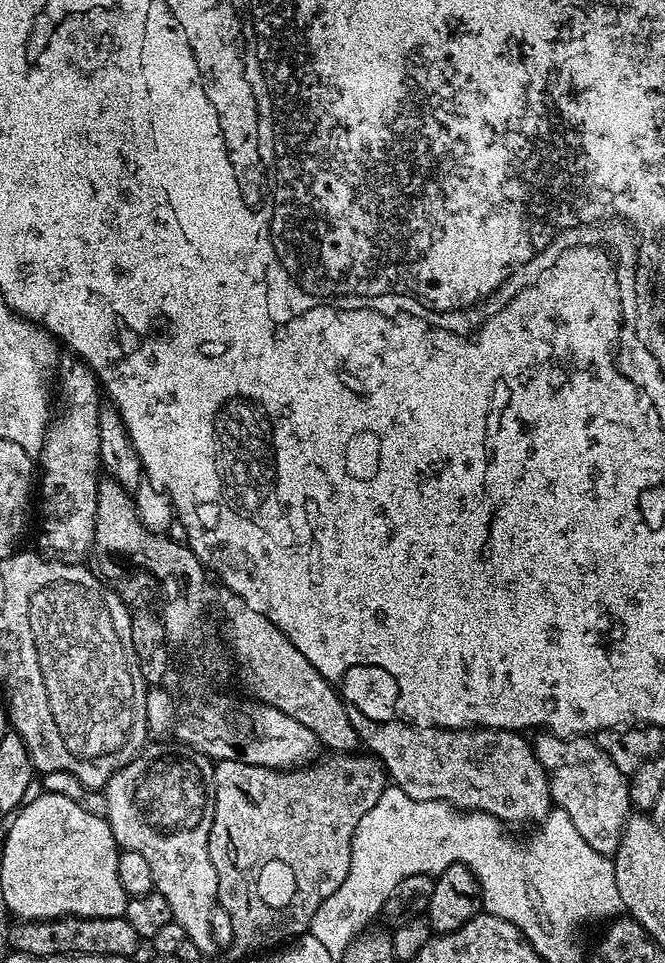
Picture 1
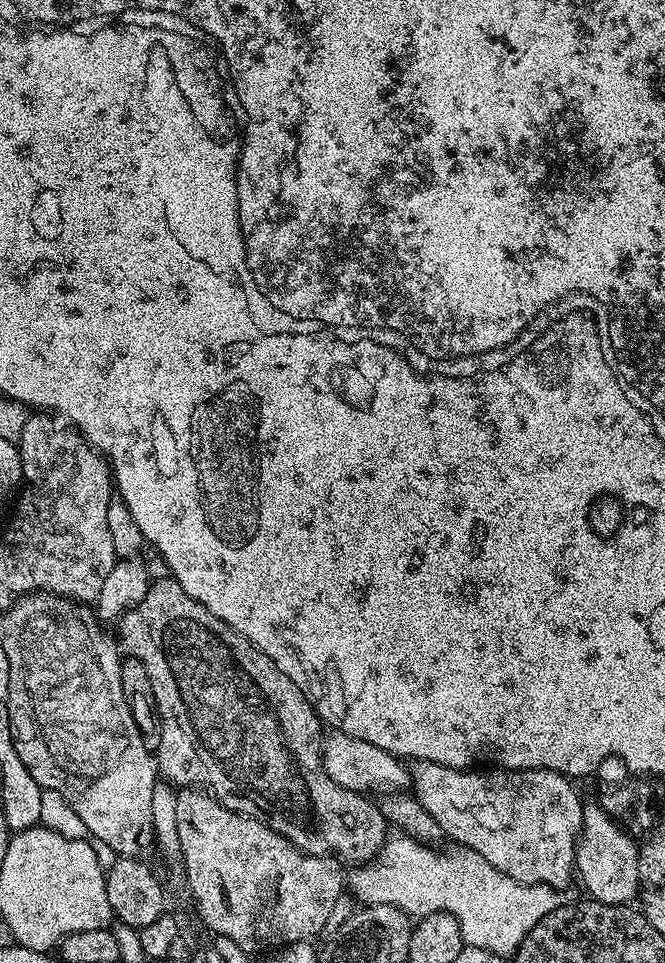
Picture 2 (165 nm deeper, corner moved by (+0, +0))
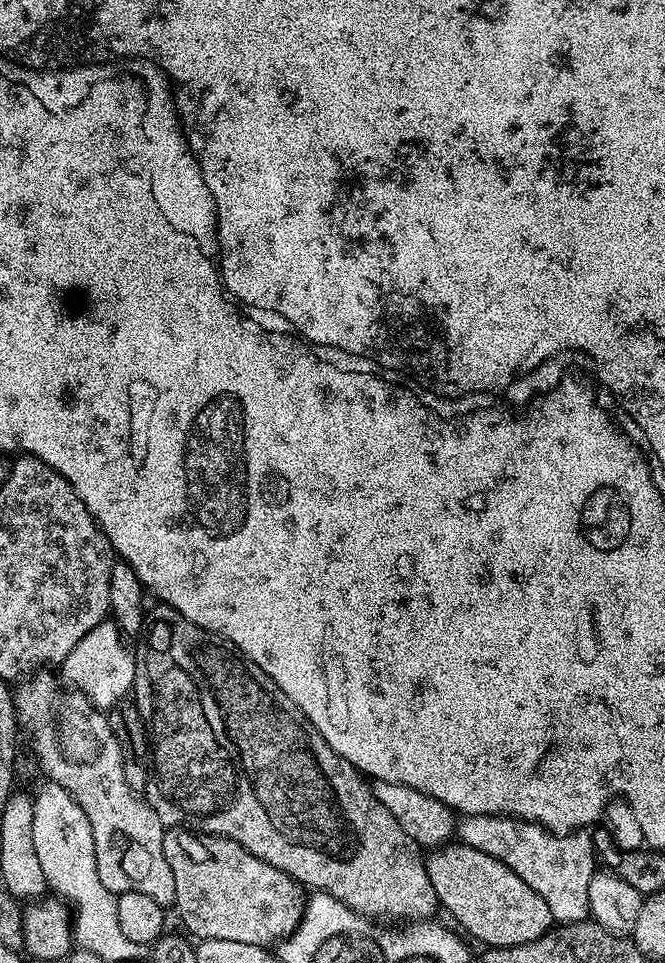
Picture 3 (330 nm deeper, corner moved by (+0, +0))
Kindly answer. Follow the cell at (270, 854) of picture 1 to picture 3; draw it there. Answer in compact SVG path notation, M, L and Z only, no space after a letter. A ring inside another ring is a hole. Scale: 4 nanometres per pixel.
M172 826L164 834L164 853L174 873L176 900L216 900L216 939L272 946L299 926L305 889L282 870L252 856L238 842ZM180 860L189 860L192 869L183 869Z

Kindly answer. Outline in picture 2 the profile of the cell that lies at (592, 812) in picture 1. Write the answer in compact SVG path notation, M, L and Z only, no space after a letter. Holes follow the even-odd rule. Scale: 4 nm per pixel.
M585 803L584 816L580 819L580 835L576 841L576 866L578 880L584 883L589 897L607 904L628 904L641 891L640 875L638 874L638 858L640 850L637 841L629 836L599 803Z

